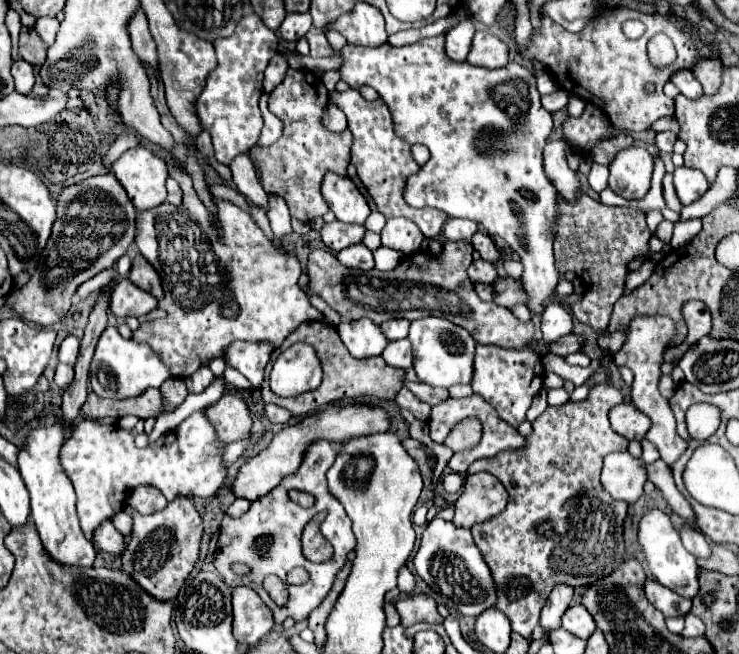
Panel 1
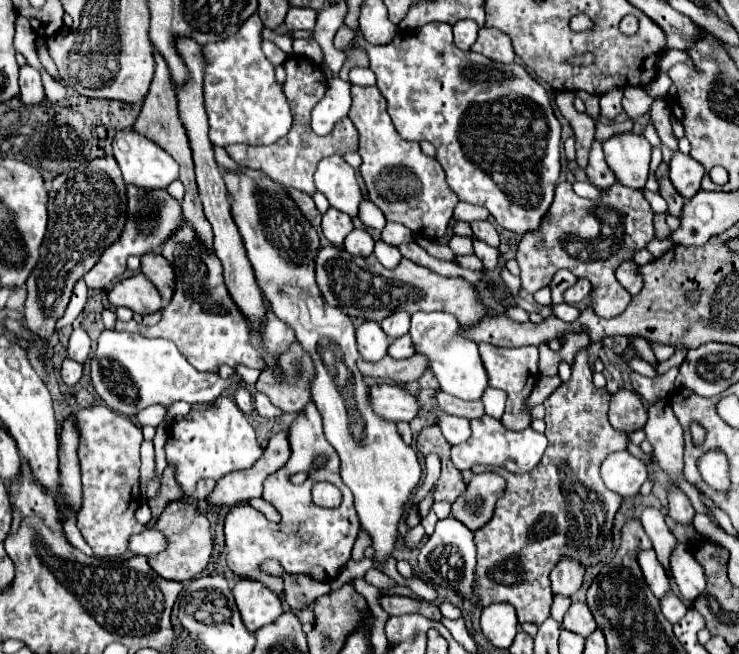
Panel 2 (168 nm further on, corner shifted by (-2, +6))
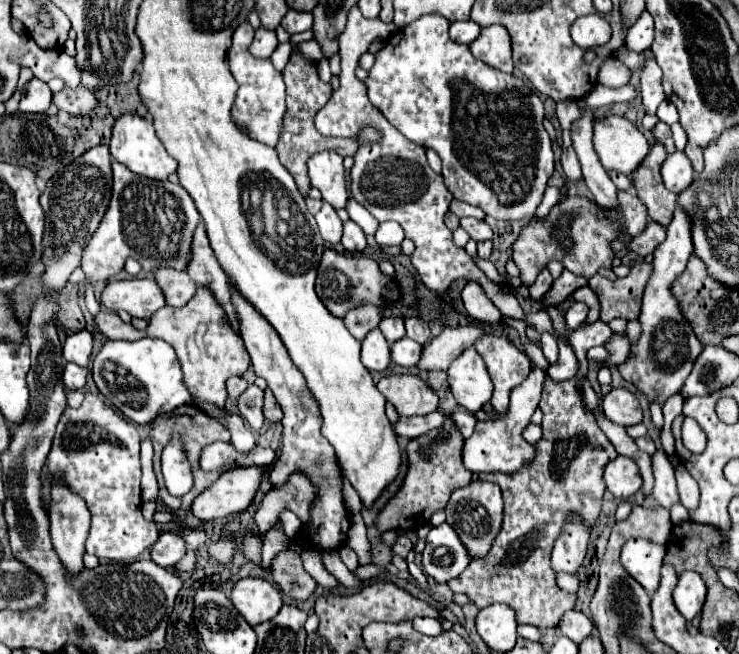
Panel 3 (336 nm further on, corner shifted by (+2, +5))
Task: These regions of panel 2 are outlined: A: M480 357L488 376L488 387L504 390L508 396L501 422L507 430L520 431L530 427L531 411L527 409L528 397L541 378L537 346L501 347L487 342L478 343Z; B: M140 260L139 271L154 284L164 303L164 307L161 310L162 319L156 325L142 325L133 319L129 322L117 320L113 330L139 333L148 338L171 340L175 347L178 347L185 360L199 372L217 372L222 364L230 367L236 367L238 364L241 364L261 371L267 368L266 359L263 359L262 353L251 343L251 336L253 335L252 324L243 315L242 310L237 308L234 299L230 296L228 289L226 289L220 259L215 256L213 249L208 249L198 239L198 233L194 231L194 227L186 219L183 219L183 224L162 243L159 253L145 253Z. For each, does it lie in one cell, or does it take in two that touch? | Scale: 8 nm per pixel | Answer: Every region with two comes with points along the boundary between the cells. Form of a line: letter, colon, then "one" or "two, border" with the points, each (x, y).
A: one
B: two, border (158, 253), (168, 261), (173, 272), (173, 293), (164, 304)

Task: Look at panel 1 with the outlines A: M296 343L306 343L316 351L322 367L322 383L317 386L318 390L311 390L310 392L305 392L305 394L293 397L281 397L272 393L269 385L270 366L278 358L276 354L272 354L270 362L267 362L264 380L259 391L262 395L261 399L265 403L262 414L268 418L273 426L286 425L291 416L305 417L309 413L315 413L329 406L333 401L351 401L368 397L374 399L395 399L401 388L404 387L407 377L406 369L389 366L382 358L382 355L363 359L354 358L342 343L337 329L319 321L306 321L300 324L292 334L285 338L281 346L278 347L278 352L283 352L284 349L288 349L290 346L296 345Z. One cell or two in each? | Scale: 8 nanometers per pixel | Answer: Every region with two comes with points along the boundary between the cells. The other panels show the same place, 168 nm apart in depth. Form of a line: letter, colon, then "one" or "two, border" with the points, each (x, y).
A: two, border (265, 404), (273, 403), (279, 405), (291, 415)

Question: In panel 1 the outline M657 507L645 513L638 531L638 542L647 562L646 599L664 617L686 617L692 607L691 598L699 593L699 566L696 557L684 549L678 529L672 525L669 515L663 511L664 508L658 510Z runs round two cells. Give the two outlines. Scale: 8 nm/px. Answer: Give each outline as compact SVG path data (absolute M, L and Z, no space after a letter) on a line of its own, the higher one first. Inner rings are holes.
M656 505L645 513L638 531L638 542L647 562L648 576L673 590L679 596L688 599L695 598L700 589L697 559L691 552L684 549L678 529L674 528L671 518L663 511L664 508L660 507L658 510L657 507Z
M650 576L645 580L645 595L650 605L660 610L664 617L686 617L692 607L691 599L679 596Z

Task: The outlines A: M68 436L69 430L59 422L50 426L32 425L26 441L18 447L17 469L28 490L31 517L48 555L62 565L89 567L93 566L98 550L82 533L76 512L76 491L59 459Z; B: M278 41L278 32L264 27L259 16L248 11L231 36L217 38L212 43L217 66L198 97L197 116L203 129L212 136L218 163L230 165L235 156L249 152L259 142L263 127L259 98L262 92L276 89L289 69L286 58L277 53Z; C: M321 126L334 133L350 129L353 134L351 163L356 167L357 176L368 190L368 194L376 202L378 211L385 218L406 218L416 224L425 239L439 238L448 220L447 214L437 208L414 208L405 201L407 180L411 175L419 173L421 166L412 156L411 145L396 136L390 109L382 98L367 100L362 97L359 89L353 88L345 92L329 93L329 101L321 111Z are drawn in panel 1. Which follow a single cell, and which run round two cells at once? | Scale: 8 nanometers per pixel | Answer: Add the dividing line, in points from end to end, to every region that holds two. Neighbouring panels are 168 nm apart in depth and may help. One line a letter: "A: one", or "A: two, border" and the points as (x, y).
A: one
B: two, border (276, 53), (269, 59), (263, 72), (262, 87), (265, 90)
C: two, border (329, 101), (331, 100), (341, 109), (346, 118), (347, 128)

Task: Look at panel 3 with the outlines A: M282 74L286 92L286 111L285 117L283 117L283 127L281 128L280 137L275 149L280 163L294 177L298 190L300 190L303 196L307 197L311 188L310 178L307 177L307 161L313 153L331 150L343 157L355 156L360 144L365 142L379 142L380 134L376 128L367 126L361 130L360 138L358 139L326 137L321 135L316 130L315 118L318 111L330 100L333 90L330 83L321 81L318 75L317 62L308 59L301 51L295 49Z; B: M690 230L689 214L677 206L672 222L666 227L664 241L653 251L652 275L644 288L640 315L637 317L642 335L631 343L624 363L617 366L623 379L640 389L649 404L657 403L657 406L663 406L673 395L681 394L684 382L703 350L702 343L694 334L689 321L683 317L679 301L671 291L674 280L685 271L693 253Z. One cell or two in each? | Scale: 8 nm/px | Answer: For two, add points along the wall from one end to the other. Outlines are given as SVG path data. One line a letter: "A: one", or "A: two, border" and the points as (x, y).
A: one
B: one

